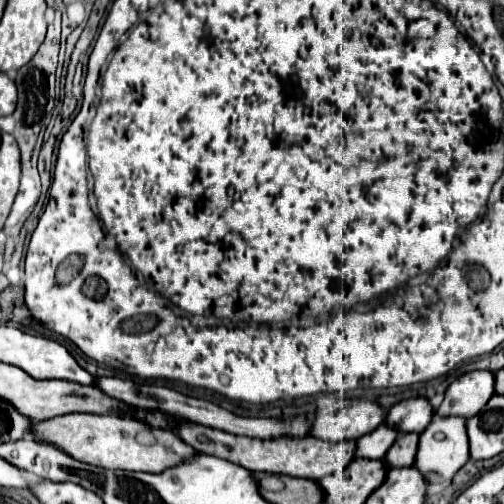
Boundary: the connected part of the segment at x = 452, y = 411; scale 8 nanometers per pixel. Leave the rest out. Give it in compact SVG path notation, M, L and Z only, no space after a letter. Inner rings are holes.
M471 371L455 379L447 391L445 399L435 409L439 417L463 417L469 419L491 399L493 395L493 373L489 371Z

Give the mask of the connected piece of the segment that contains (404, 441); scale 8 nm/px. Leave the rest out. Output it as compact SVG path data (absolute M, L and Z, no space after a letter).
M401 433L383 459L387 461L387 467L389 469L391 467L411 467L415 459L415 451L417 451L417 441L419 441L417 433Z

